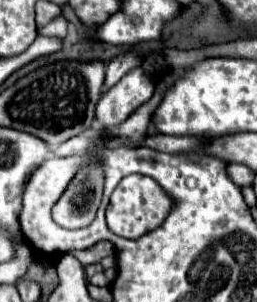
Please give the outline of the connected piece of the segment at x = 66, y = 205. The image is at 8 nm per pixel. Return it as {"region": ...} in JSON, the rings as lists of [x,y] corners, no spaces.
{"region":[[[99,166],[85,168],[69,184],[67,192],[53,208],[53,220],[69,230],[85,228],[93,222],[103,194],[103,170]]]}

